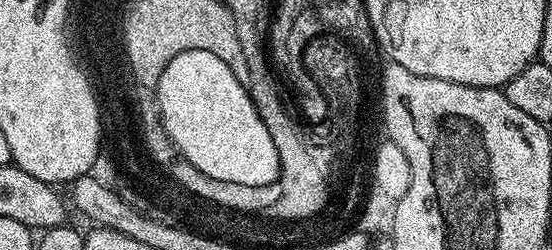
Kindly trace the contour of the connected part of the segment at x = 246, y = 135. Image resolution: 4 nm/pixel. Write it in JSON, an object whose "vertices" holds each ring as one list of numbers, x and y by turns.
{"vertices":[[209,52,175,55,175,59,167,63,155,94,157,109,161,114,160,124,165,128,166,137,172,139,178,154,203,171,203,175,211,179,248,181,249,185,261,185,261,181,269,181,273,174,281,176,279,154,246,84,236,79,234,69,227,67,222,59,217,61,217,57,209,57]]}

